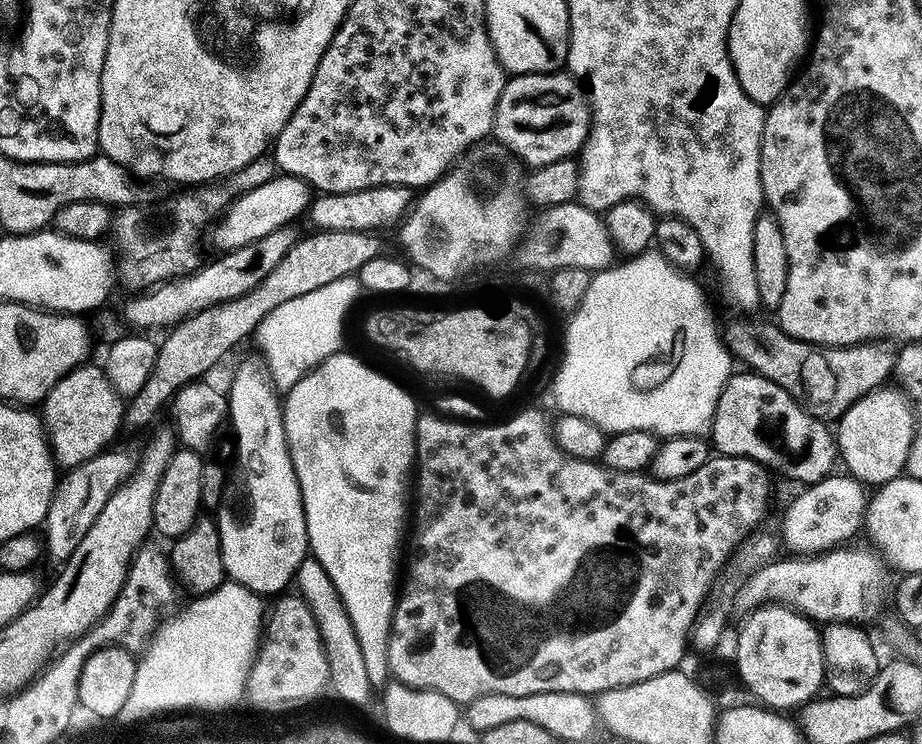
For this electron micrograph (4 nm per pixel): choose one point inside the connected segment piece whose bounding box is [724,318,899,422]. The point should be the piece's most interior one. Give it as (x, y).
(826, 380)

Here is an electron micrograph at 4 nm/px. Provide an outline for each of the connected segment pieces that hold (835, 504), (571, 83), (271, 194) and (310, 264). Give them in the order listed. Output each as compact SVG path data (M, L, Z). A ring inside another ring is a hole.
M833 474L831 476L827 476L824 480L819 480L817 484L810 484L807 485L803 490L805 492L800 492L797 494L796 497L793 498L792 501L788 504L788 509L784 512L784 540L782 536L782 544L789 548L789 553L792 554L799 554L801 556L814 556L822 552L828 552L831 548L838 548L841 547L845 542L851 541L848 540L851 538L852 535L855 534L857 531L858 533L861 531L862 525L864 523L864 512L868 508L868 501L870 499L870 492L865 485L861 484L859 481L855 479L852 475L849 474Z
M566 72L518 75L504 83L495 110L493 135L523 165L533 169L579 153L590 124L587 95L574 76Z
M277 174L270 182L262 182L262 186L254 186L254 190L243 192L224 209L211 229L212 244L220 248L216 250L226 253L246 246L258 238L266 238L266 234L274 234L274 230L291 225L295 216L302 216L313 199L313 193L305 180L300 180L297 176Z
M323 230L309 231L309 236L301 235L296 243L291 244L286 250L286 258L254 286L245 296L239 296L236 300L226 300L223 304L215 304L206 310L196 312L193 316L188 316L178 324L171 325L167 329L168 337L159 341L154 358L154 370L150 370L150 378L146 378L146 386L138 390L136 396L127 401L124 409L124 420L152 420L160 412L160 407L167 405L172 397L180 389L185 388L188 384L199 381L235 344L240 344L248 335L255 333L260 324L270 314L270 310L278 310L282 302L290 302L290 298L299 298L301 294L310 294L310 290L318 290L318 286L326 286L329 282L334 282L343 276L356 276L370 258L378 258L385 251L384 244L379 240L379 235L372 232L347 232L346 230Z

